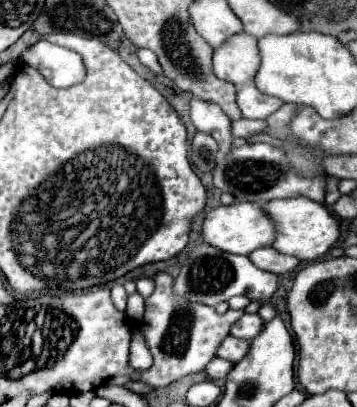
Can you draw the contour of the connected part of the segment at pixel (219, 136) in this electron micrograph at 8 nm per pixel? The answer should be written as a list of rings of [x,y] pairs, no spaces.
[[[200,98],[190,100],[190,118],[194,126],[202,132],[208,132],[220,146],[220,152],[230,152],[232,148],[232,132],[230,132],[230,120],[220,110],[220,106],[212,102],[204,102]]]

